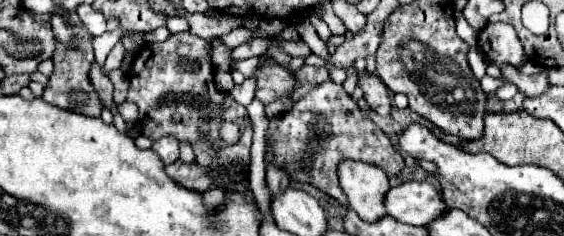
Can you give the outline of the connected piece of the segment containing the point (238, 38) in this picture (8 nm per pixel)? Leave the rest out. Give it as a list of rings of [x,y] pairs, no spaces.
[[[238,27],[238,29],[230,31],[228,35],[222,35],[222,37],[220,37],[220,41],[224,41],[228,49],[236,49],[236,47],[238,47],[238,45],[242,45],[244,41],[248,41],[250,37],[252,37],[252,33],[250,33],[248,29]]]

